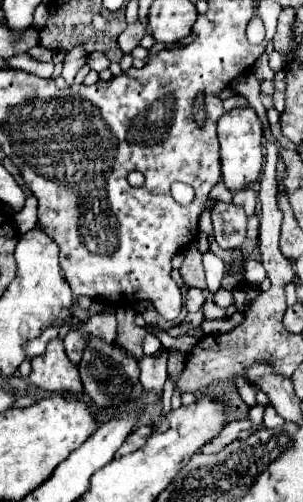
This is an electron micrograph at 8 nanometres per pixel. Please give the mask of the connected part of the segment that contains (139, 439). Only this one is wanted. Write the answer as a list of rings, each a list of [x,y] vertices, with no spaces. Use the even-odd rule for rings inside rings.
[[[139,426],[139,428],[135,428],[135,432],[117,450],[117,456],[125,456],[129,452],[135,452],[137,448],[141,448],[147,442],[149,436],[151,436],[151,426]]]

